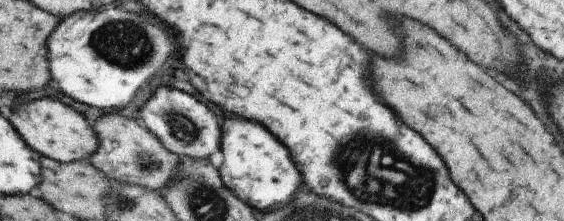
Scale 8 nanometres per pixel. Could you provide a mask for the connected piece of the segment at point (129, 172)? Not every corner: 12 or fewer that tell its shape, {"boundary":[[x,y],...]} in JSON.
{"boundary":[[115,112],[91,129],[86,160],[108,180],[153,191],[180,157]]}

